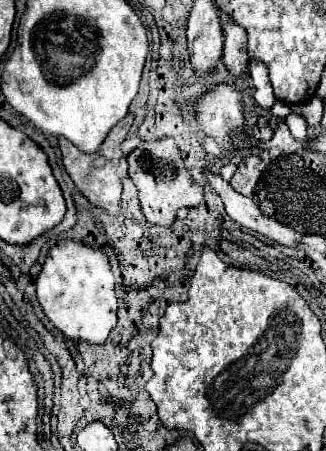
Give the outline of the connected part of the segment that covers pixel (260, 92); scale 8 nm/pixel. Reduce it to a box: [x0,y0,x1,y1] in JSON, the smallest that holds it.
[249,60,277,111]

